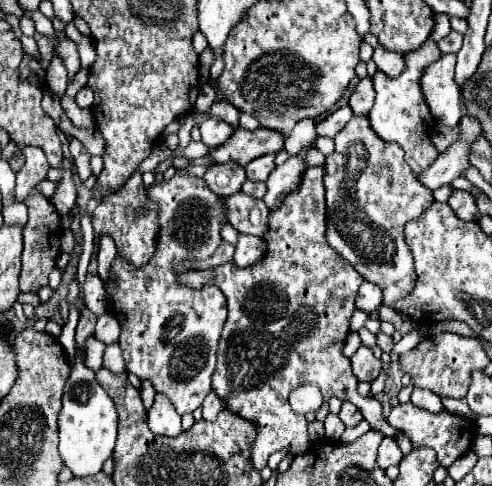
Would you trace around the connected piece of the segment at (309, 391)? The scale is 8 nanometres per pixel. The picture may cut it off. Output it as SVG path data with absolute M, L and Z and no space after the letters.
M300 384L290 392L290 406L298 414L316 412L322 406L322 394L316 384Z

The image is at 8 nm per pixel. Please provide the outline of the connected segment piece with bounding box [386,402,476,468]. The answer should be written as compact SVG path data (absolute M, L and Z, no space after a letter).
M406 402L406 404L398 404L390 410L390 414L386 416L388 424L400 432L404 432L410 442L414 446L428 446L432 450L436 450L438 454L438 462L440 466L448 468L456 458L460 458L462 454L466 454L472 446L472 440L476 436L476 428L472 422L460 418L458 414L452 414L452 412L442 412L442 414L430 414L422 408L416 408L412 402Z

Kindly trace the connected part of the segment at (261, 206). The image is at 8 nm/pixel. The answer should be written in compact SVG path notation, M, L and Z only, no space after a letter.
M238 192L226 198L226 212L228 224L238 232L252 236L262 236L262 232L266 232L266 220L270 210L262 200Z

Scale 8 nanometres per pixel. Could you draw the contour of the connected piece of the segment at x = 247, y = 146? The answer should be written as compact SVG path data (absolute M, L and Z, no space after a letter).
M236 128L230 140L208 152L208 156L212 158L214 164L224 164L230 160L230 162L238 162L240 166L246 166L254 158L260 158L270 152L276 154L282 148L284 148L284 136L280 132L268 128L258 128L254 132Z

